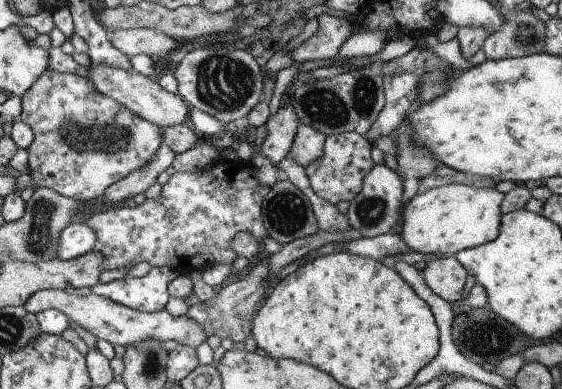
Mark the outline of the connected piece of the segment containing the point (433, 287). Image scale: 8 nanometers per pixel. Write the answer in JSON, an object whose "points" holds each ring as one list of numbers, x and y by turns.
{"points":[[455,256,440,257,428,263,422,273,428,288,436,296,449,304,462,302,468,273]]}

